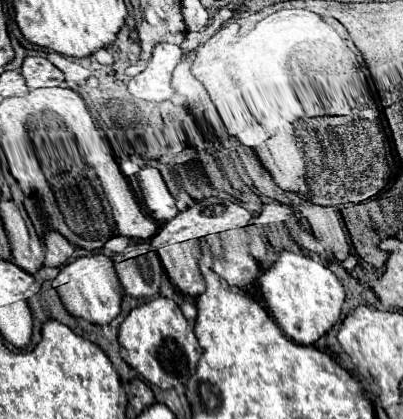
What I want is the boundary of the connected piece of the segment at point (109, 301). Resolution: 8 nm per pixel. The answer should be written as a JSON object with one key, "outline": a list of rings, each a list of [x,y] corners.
{"outline":[[[95,253],[87,257],[79,257],[73,263],[67,263],[59,275],[53,279],[53,287],[57,289],[61,303],[73,317],[87,319],[95,325],[111,323],[121,311],[121,283],[117,279],[113,261],[107,255]]]}

